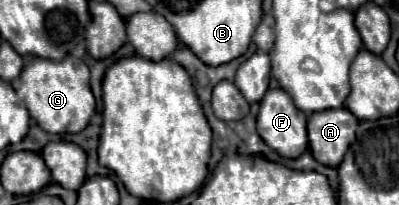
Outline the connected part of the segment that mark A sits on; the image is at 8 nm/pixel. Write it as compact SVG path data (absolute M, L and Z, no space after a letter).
M346 109L316 111L308 117L308 141L314 159L328 167L338 167L346 149L356 139L358 119Z

